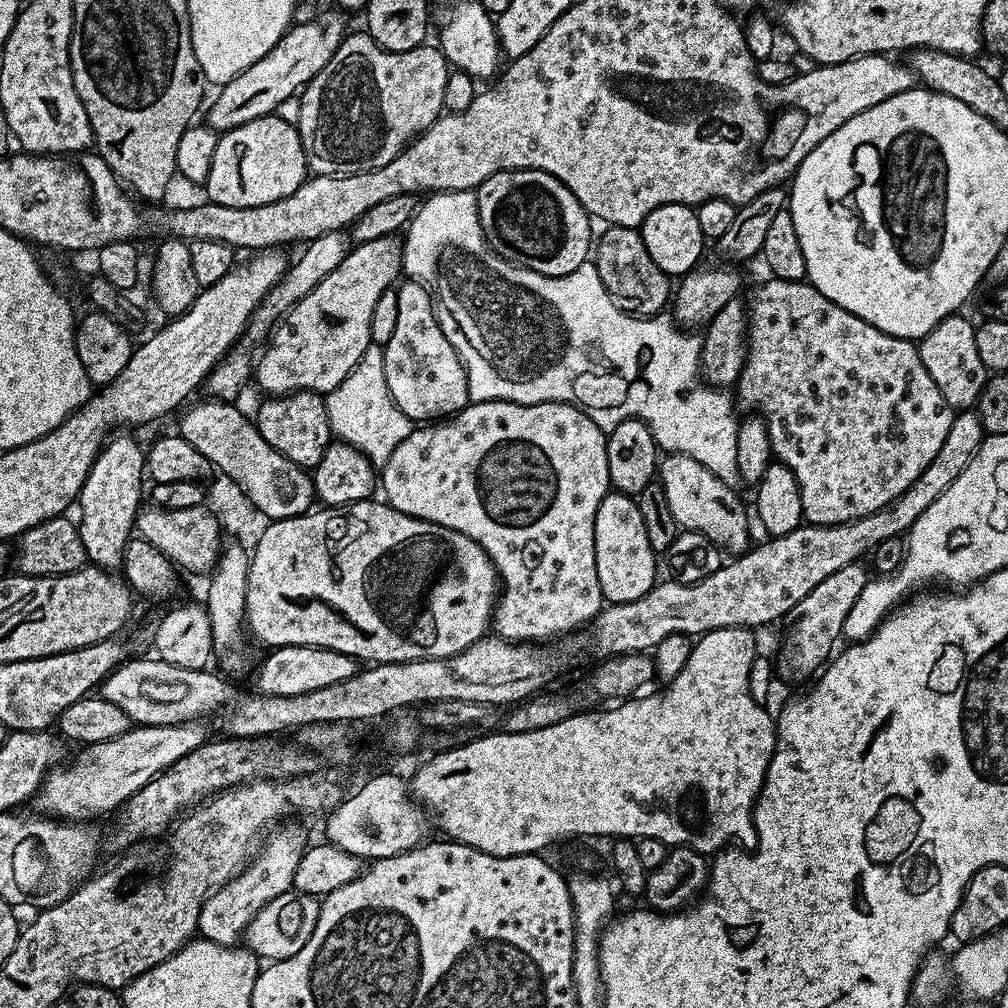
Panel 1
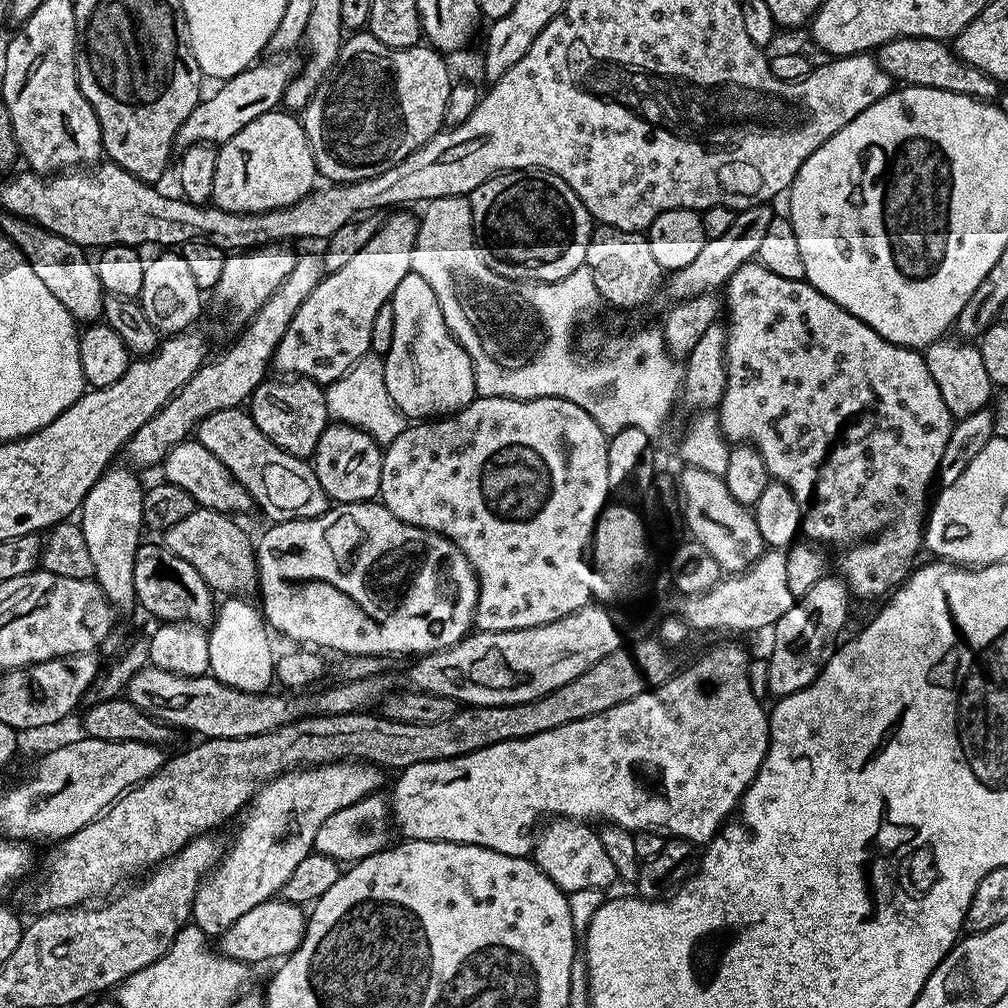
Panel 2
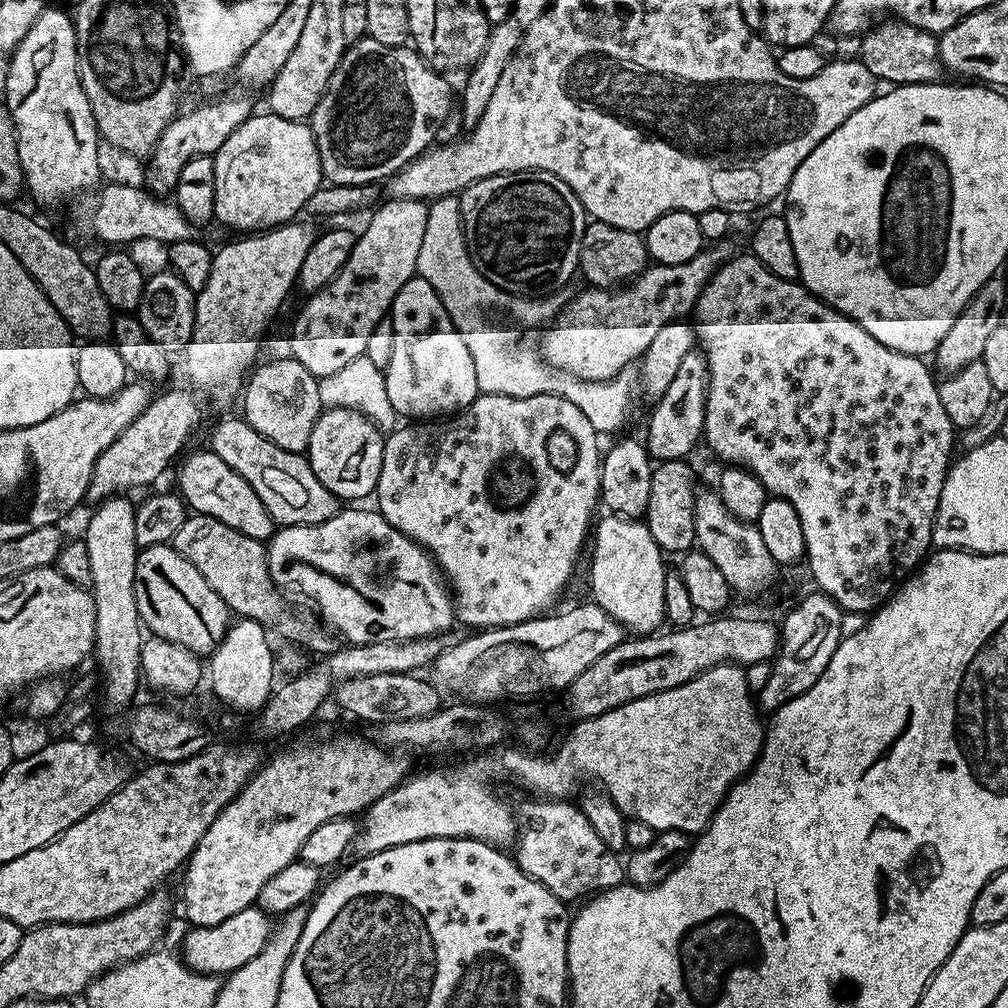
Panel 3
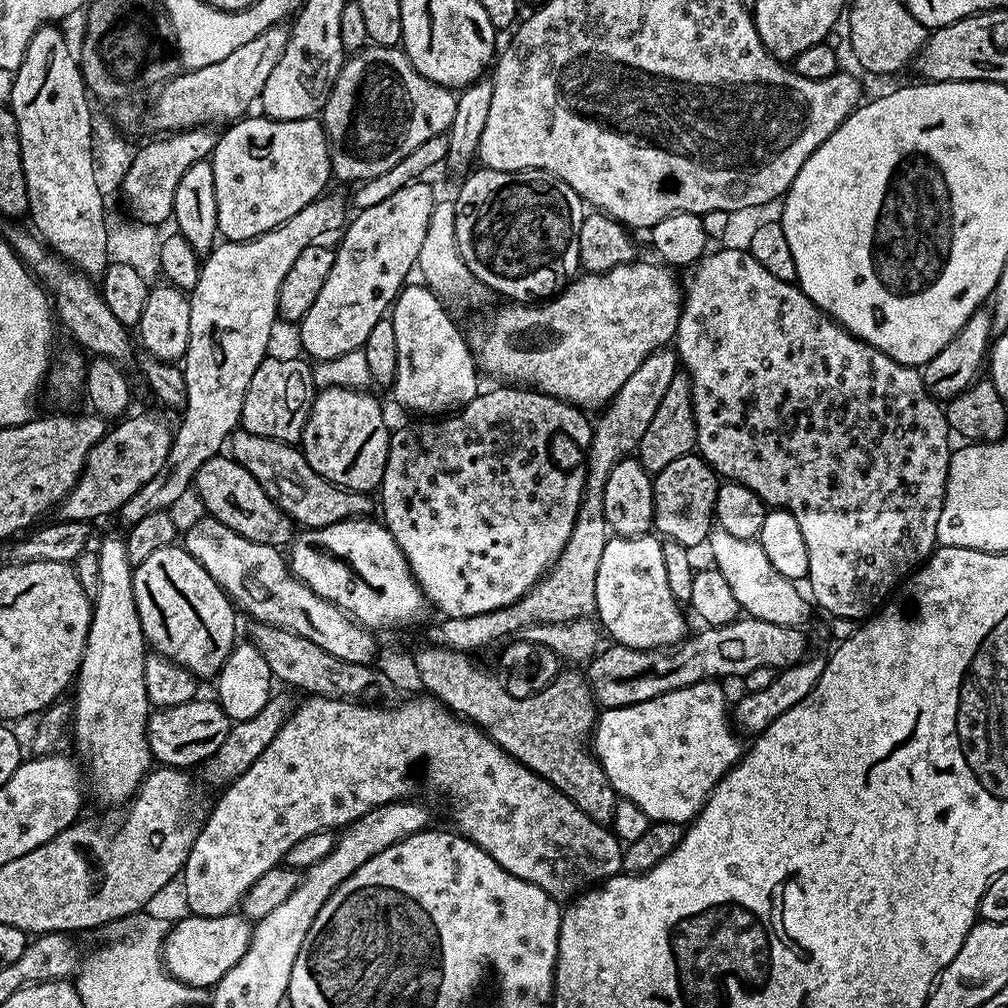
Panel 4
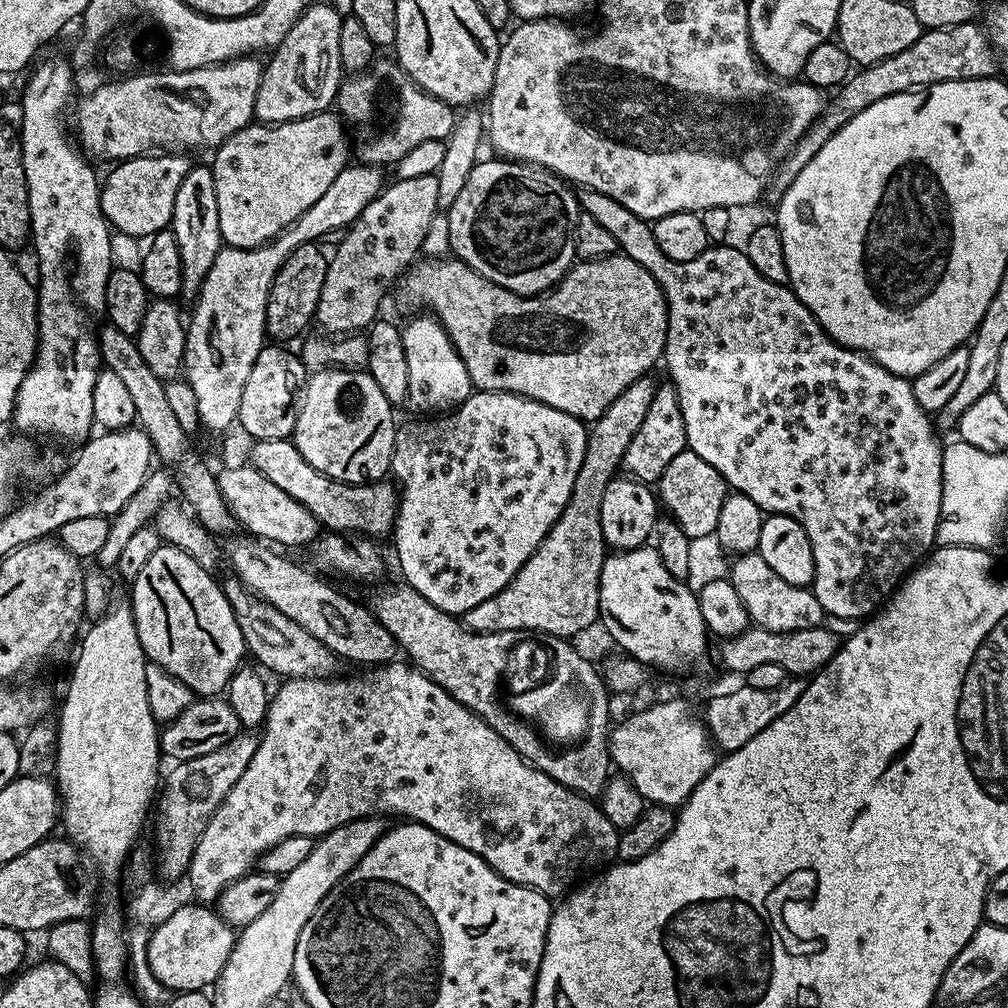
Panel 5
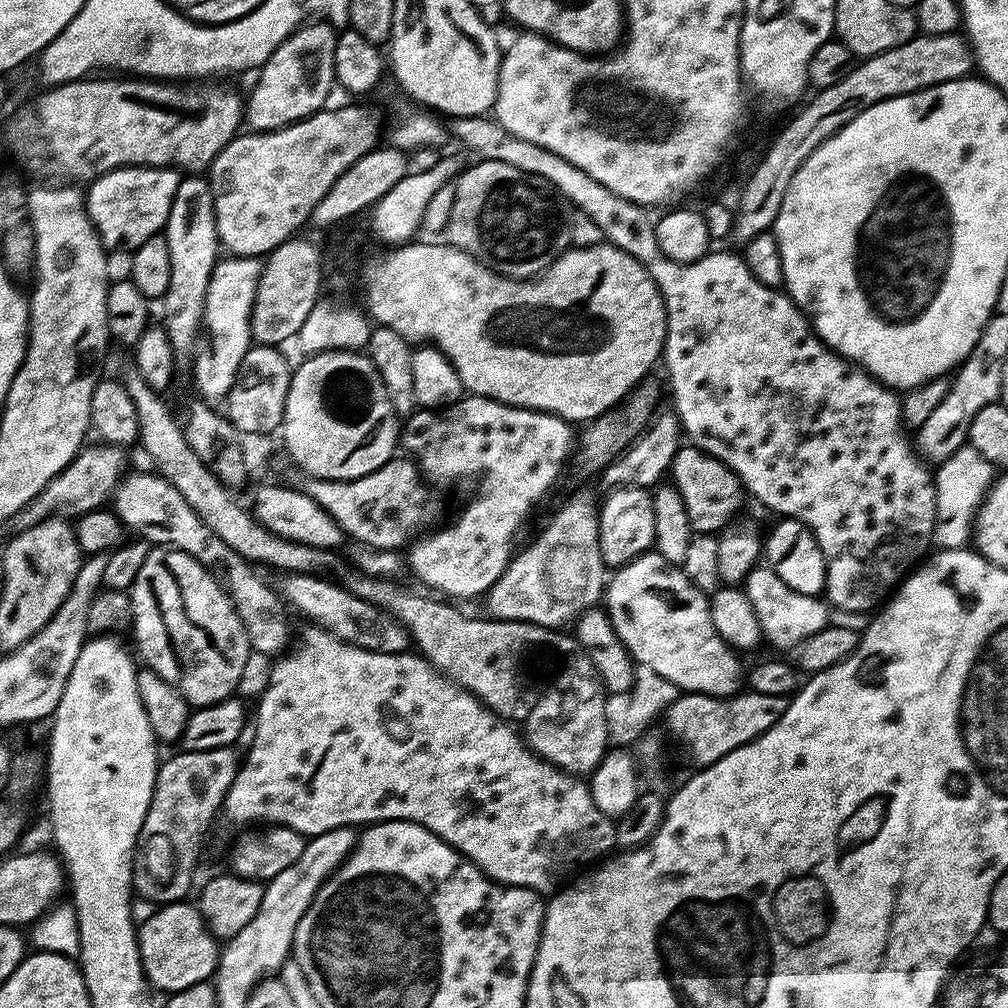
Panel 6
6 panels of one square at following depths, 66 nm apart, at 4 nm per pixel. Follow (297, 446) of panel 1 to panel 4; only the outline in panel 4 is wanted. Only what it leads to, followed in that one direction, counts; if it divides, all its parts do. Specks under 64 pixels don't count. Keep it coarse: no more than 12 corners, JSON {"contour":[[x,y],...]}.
{"contour":[[269,355],[250,378],[243,431],[304,438],[318,384],[309,365]]}

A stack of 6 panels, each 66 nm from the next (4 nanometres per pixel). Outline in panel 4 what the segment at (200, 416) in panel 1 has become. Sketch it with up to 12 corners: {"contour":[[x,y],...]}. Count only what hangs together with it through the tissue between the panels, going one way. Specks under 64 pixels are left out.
{"contour":[[243,430],[230,455],[305,529],[364,518],[367,492],[322,478],[291,444]]}

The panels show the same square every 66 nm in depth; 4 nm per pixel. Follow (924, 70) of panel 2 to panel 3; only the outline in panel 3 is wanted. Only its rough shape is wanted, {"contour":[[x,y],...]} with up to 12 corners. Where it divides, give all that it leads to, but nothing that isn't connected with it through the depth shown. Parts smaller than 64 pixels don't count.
{"contour":[[884,18],[858,59],[888,86],[941,79],[933,33]]}

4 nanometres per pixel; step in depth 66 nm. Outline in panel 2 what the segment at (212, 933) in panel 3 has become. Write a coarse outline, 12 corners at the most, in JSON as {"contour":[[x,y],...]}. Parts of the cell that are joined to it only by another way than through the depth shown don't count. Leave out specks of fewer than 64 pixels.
{"contour":[[273,898],[218,938],[221,956],[247,966],[300,945],[308,916]]}

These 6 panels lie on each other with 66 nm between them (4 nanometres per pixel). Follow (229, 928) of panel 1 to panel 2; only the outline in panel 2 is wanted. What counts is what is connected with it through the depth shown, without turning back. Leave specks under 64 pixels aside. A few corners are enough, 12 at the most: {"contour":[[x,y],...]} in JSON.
{"contour":[[367,762],[284,772],[239,817],[194,894],[219,938],[273,899],[318,826],[379,793]]}

